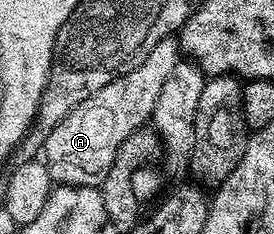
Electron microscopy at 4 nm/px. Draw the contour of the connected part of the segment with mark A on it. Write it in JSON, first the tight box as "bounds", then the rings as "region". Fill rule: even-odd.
{"bounds":[42,38,182,188],"region":[[[175,38],[158,41],[138,69],[130,69],[130,73],[110,81],[110,85],[98,89],[98,93],[78,104],[49,133],[42,148],[42,162],[48,168],[53,184],[99,188],[114,165],[122,141],[151,120],[158,93],[162,93],[166,77],[174,73],[174,65],[181,59],[182,48]]]}

